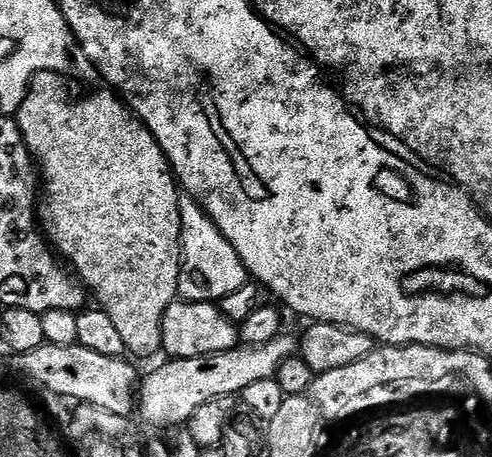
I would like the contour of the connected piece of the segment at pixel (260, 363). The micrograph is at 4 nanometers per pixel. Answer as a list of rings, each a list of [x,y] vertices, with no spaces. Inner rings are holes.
[[[280,335],[264,345],[236,347],[212,357],[185,361],[168,360],[168,365],[153,370],[144,381],[142,378],[137,389],[137,413],[139,409],[144,423],[156,425],[159,429],[174,430],[176,427],[186,426],[193,411],[201,411],[201,407],[228,399],[227,397],[233,396],[234,393],[246,394],[253,387],[253,383],[272,380],[281,363],[296,356],[296,353],[296,338]]]

